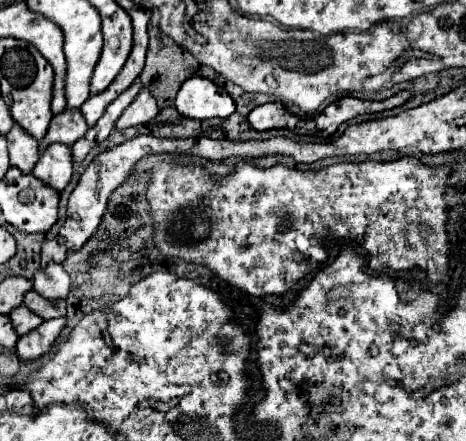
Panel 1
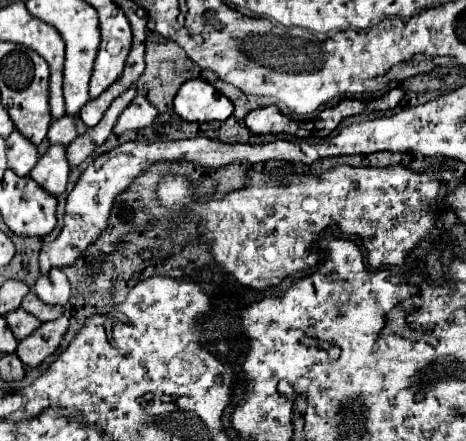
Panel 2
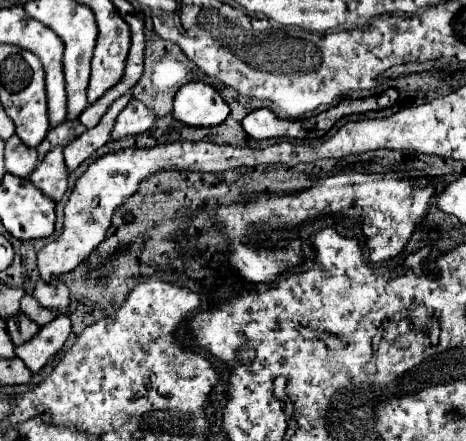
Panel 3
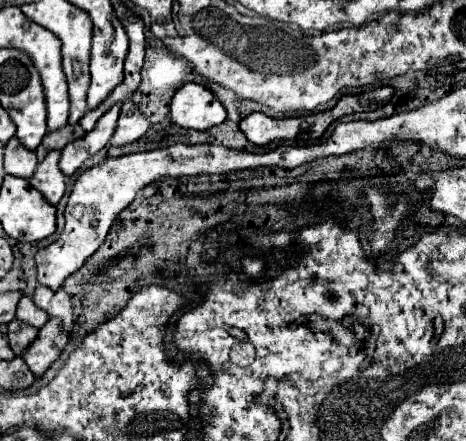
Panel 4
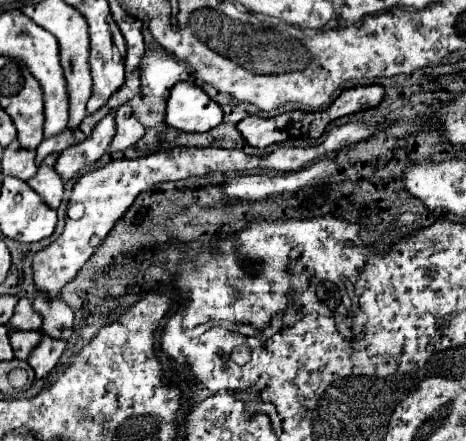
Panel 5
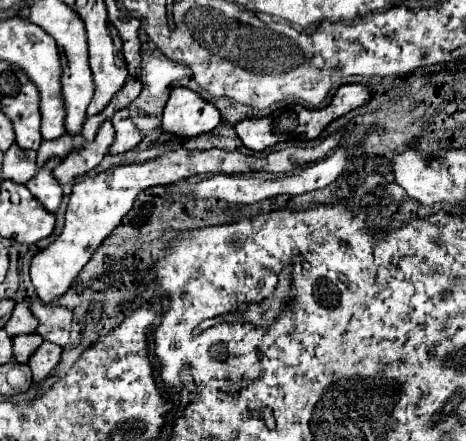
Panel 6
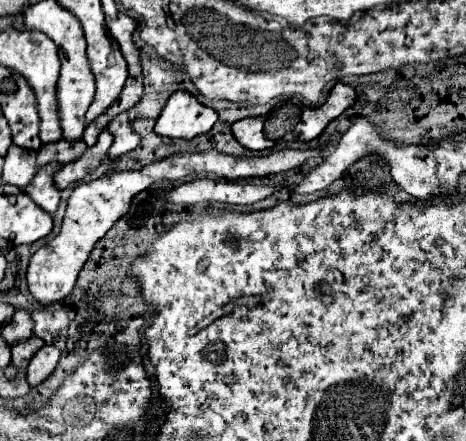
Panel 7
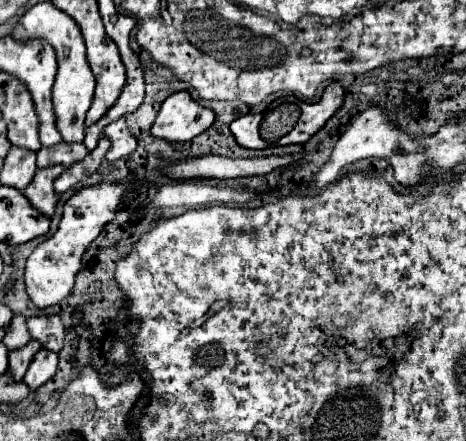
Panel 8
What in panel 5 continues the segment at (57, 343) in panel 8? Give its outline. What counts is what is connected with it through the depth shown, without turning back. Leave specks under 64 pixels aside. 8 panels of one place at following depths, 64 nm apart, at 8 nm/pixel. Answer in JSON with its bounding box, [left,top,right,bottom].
[32,292,74,340]

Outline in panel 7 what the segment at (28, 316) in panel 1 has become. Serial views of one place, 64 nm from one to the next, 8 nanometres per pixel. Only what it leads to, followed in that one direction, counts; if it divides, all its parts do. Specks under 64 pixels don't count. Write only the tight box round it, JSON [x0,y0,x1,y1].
[12,336,44,368]

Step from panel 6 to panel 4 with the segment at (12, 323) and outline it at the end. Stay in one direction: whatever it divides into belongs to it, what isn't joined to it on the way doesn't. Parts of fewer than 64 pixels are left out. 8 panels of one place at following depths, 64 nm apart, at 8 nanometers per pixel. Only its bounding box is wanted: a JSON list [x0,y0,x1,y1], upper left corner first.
[16,296,48,328]

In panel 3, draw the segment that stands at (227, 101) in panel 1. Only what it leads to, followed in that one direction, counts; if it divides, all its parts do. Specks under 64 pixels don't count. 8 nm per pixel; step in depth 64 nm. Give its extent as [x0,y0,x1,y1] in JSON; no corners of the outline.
[174,82,230,126]

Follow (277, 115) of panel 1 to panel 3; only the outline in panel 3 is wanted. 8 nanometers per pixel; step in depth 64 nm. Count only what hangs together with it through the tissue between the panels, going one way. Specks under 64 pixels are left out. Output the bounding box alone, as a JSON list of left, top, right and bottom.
[242,108,302,140]

